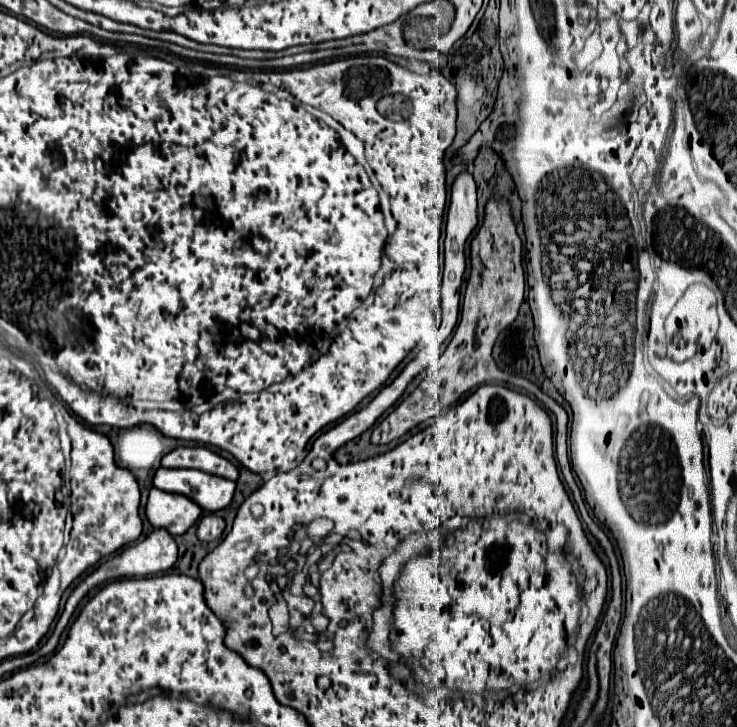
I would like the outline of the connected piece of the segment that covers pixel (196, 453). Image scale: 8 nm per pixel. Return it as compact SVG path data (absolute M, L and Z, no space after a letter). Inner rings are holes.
M179 447L171 453L167 453L161 461L163 467L179 469L179 467L191 467L191 469L201 469L211 475L219 475L231 481L237 481L239 471L233 463L223 459L221 455L205 449L205 447Z

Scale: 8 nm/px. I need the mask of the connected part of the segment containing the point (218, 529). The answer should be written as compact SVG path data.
M209 513L209 515L201 517L201 521L199 521L199 525L197 525L197 537L199 537L201 541L209 543L209 541L219 539L221 533L223 533L223 529L225 529L223 517L219 517L219 515L215 515L215 513Z

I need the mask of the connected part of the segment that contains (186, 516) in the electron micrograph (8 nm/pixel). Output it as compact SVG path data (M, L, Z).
M151 489L145 515L155 529L167 529L173 537L183 535L201 515L201 507L185 495Z

